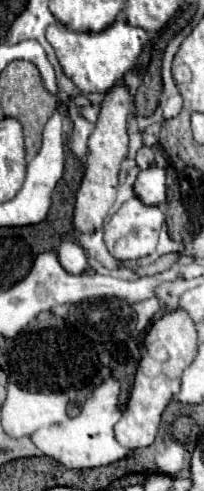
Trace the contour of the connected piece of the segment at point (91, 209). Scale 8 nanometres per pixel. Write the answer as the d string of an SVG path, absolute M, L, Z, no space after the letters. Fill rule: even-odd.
M125 84L113 86L103 100L99 122L95 124L95 130L89 138L89 158L87 158L87 170L81 180L81 186L77 190L77 202L75 202L75 214L73 214L73 226L77 232L91 234L95 230L101 230L103 220L109 212L109 208L115 202L117 194L117 174L121 168L121 162L127 156L127 114L131 112L131 94L125 88Z

